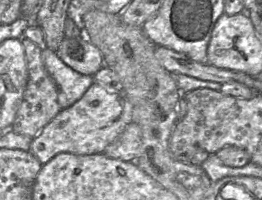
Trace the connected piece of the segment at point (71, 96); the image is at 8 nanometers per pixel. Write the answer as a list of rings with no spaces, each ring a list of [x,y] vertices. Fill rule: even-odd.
[[[43,48],[41,56],[47,72],[58,87],[58,102],[62,109],[78,101],[93,84],[93,76],[76,72],[49,48]]]

